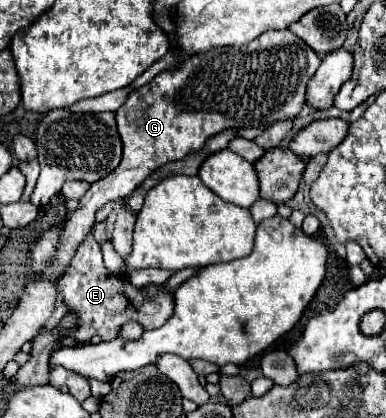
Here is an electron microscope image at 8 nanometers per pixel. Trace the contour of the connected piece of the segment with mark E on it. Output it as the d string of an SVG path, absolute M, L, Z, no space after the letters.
M94 227L86 235L86 239L78 245L72 261L56 279L54 287L62 295L68 313L76 315L76 325L72 329L62 329L62 333L80 343L90 341L94 335L100 335L104 339L116 337L120 327L130 321L136 321L146 329L162 327L174 313L174 295L168 293L166 289L162 289L156 297L150 297L146 293L146 287L134 287L120 275L110 273L104 267L100 245L94 239Z

